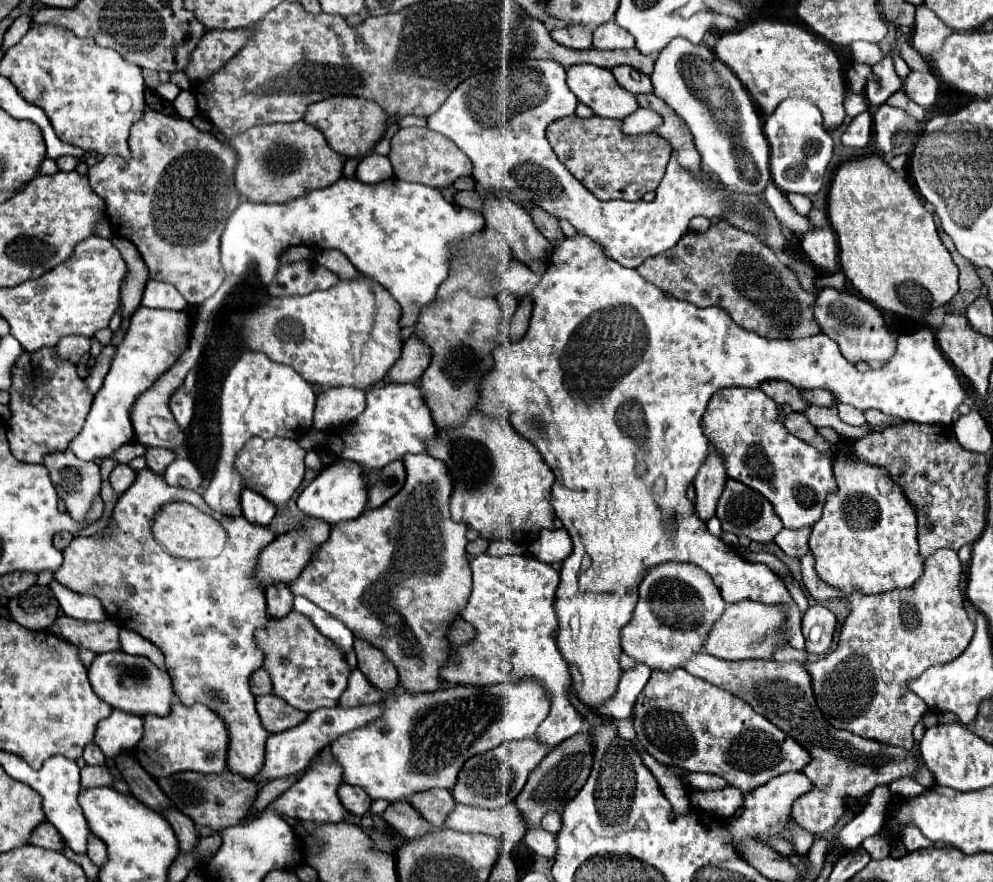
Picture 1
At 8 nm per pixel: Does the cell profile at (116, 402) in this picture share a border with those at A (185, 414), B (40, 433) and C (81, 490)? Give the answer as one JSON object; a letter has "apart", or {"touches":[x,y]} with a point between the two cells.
{"A":"apart","B":{"touches":[83,423]},"C":{"touches":[82,458]}}

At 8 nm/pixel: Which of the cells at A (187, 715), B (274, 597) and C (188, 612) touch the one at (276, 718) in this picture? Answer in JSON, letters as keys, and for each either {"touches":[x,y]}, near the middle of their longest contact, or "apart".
{"A":"apart","B":"apart","C":{"touches":[259,716]}}

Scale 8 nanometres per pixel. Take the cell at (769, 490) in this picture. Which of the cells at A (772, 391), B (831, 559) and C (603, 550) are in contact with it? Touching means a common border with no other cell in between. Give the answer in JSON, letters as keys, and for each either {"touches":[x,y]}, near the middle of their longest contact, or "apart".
{"A":{"touches":[768,396]},"B":{"touches":[829,495]},"C":{"touches":[709,401]}}

